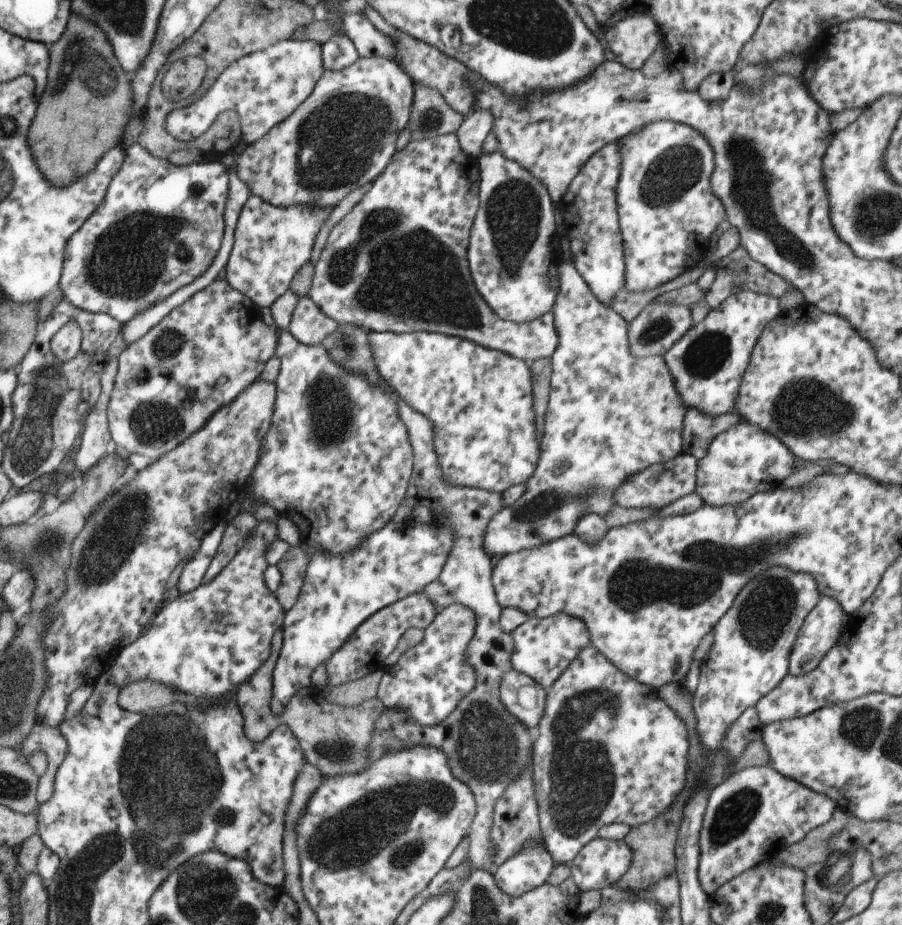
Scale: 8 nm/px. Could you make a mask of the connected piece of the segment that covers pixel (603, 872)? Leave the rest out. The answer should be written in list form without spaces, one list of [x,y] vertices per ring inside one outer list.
[[[593,838],[571,860],[571,879],[582,893],[612,886],[630,868],[633,850],[624,840]]]

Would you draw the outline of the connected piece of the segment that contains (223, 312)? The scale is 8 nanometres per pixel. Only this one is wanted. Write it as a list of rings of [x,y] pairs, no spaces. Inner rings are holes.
[[[214,280],[206,288],[196,291],[186,302],[173,308],[156,326],[153,326],[142,338],[136,339],[121,352],[118,358],[118,370],[115,376],[115,383],[111,394],[111,400],[107,406],[108,428],[111,431],[111,440],[113,446],[124,454],[142,454],[146,458],[157,458],[174,451],[180,443],[183,443],[190,435],[194,435],[202,427],[210,422],[210,418],[216,411],[222,410],[228,403],[234,402],[246,388],[260,378],[264,364],[275,355],[275,350],[279,338],[277,337],[277,328],[268,326],[262,322],[260,312],[254,304],[246,306],[244,302],[244,293],[232,288],[224,280]]]

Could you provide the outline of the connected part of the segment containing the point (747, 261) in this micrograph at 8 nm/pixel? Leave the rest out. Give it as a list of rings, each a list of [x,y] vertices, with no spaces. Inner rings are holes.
[[[738,245],[727,257],[720,259],[712,268],[715,271],[716,278],[710,285],[704,298],[708,302],[708,306],[711,306],[712,309],[720,306],[720,303],[726,297],[742,291],[752,291],[758,294],[768,295],[778,300],[788,292],[789,283],[781,276],[770,272],[759,262],[752,260],[742,245]]]

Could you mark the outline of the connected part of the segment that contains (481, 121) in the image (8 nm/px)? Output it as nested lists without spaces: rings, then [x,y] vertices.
[[[476,111],[464,116],[457,134],[462,150],[470,156],[479,158],[483,154],[483,142],[491,133],[493,116],[490,111]]]

